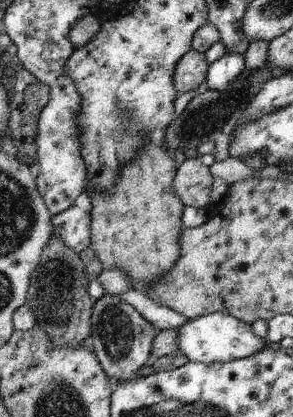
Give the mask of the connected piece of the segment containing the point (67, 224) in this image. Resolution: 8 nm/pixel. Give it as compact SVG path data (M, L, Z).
M74 205L53 215L52 224L55 235L75 252L91 245L91 213L79 206Z

